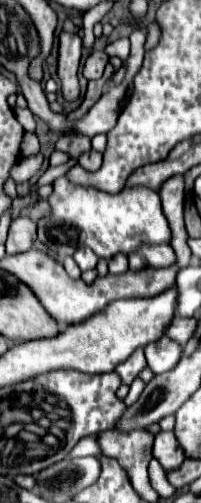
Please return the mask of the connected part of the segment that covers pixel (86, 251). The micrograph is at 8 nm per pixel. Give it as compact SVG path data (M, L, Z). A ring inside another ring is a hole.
M80 248L80 250L76 250L72 258L76 260L76 264L80 266L82 272L84 272L84 270L94 270L96 264L98 264L98 256L96 256L90 248Z

